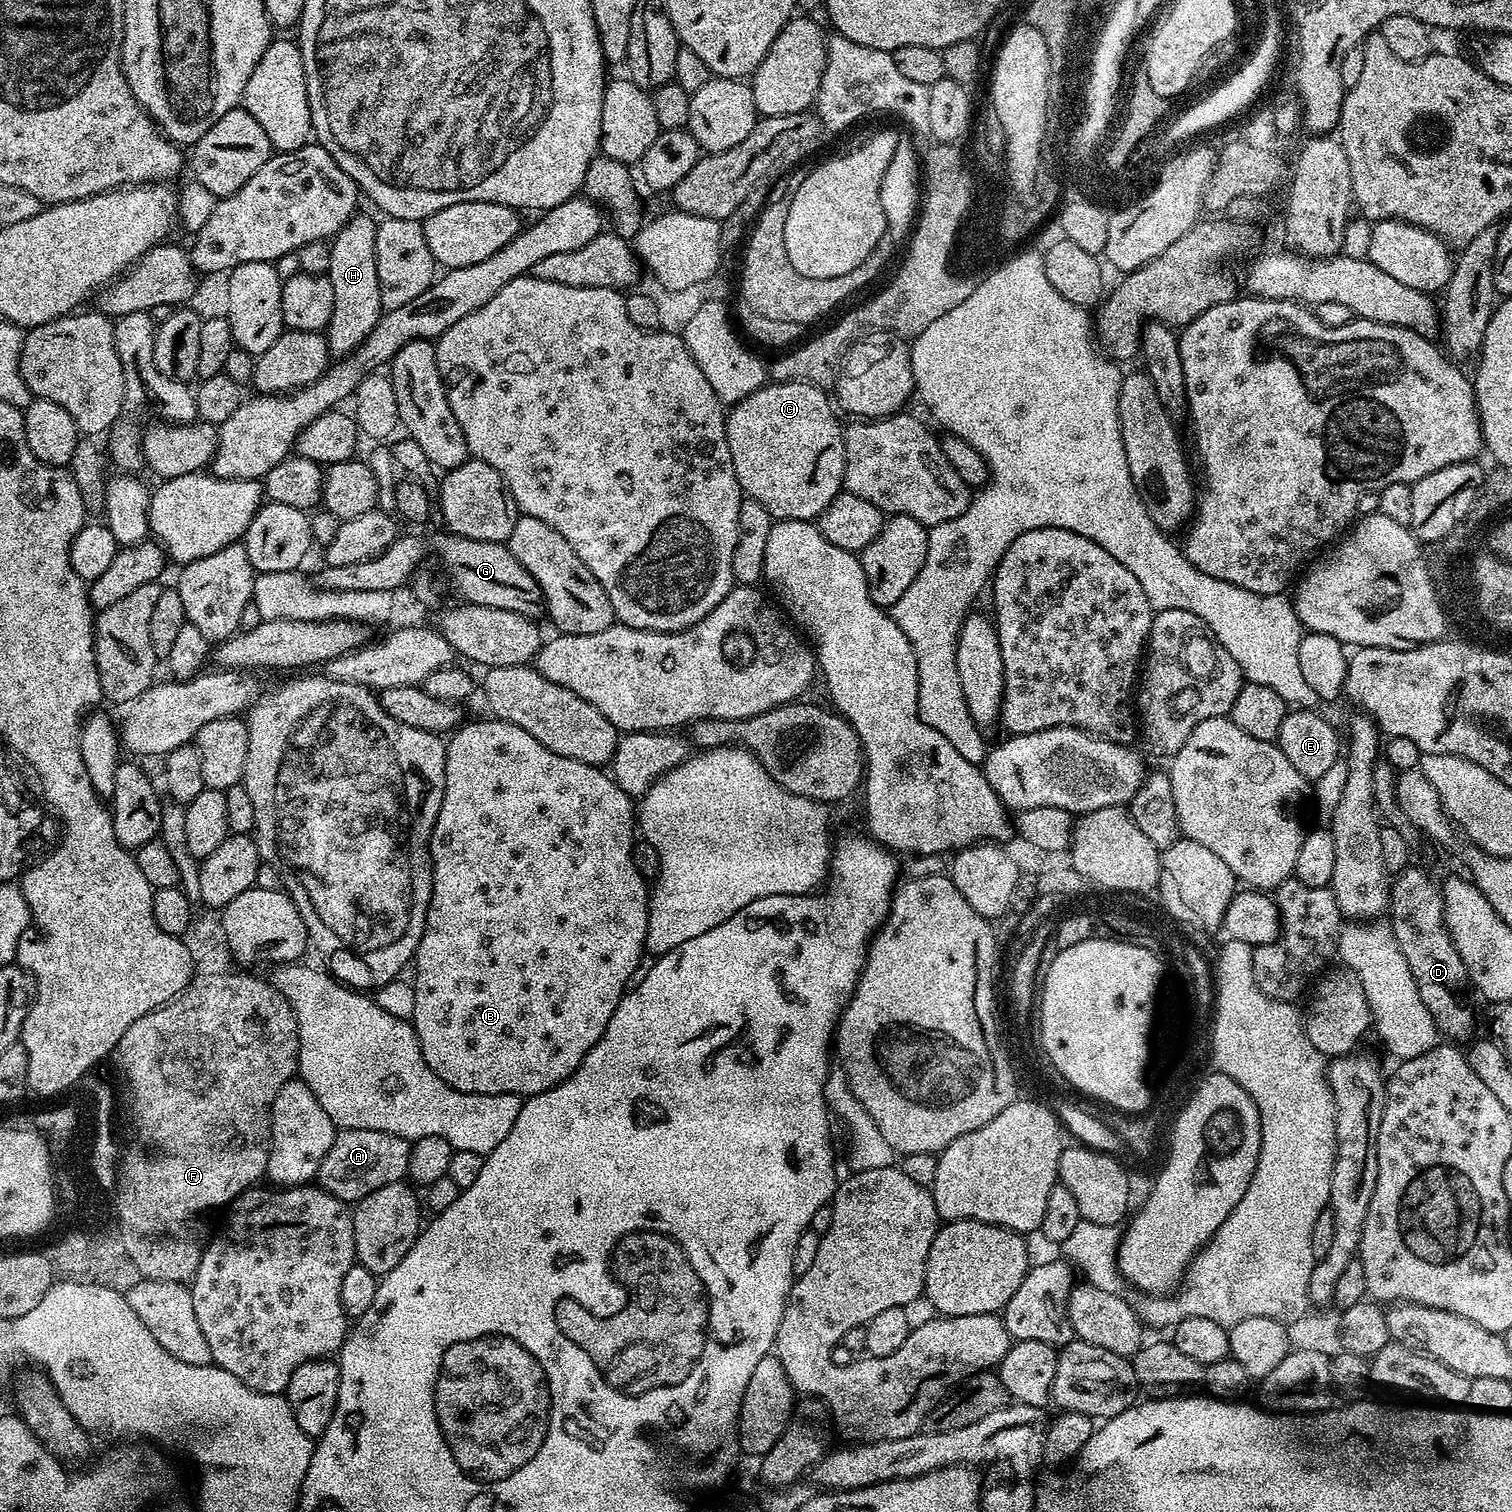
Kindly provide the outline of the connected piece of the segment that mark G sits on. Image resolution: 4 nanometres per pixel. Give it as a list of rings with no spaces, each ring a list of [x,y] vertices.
[[[443,535],[433,542],[432,548],[436,551],[449,582],[456,587],[461,601],[510,610],[529,618],[539,617],[539,612],[541,615],[544,596],[540,593],[538,582],[534,582],[534,578],[520,565],[518,558],[514,558],[507,543],[478,542],[474,538]]]

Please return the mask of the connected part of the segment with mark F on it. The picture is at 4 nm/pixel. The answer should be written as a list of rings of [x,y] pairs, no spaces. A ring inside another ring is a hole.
[[[229,970],[220,974],[196,974],[193,975],[192,981],[181,990],[180,995],[174,997],[168,1004],[164,1004],[160,1008],[155,1008],[153,1012],[142,1014],[142,1018],[138,1018],[138,1022],[134,1022],[126,1030],[126,1034],[122,1034],[122,1038],[116,1043],[116,1051],[114,1053],[114,1061],[116,1060],[116,1068],[120,1071],[120,1076],[124,1079],[124,1084],[128,1087],[128,1100],[132,1103],[132,1116],[136,1119],[136,1128],[140,1131],[140,1136],[148,1144],[153,1144],[154,1147],[160,1148],[160,1156],[148,1156],[145,1160],[132,1160],[125,1166],[124,1170],[119,1173],[118,1178],[122,1182],[122,1190],[119,1194],[119,1208],[120,1217],[123,1217],[123,1231],[124,1240],[127,1241],[128,1252],[131,1252],[132,1259],[136,1264],[140,1265],[143,1272],[147,1272],[154,1280],[161,1280],[162,1282],[174,1282],[183,1284],[191,1281],[192,1275],[198,1270],[198,1262],[202,1258],[205,1245],[210,1239],[210,1231],[208,1227],[212,1224],[212,1216],[208,1212],[216,1212],[219,1208],[227,1206],[231,1200],[236,1200],[244,1191],[247,1190],[248,1184],[252,1184],[255,1180],[264,1180],[268,1171],[268,1145],[272,1143],[272,1107],[274,1106],[274,1098],[278,1098],[278,1090],[282,1090],[282,1086],[288,1080],[293,1079],[298,1072],[298,1061],[300,1058],[300,1027],[296,1021],[294,1010],[290,1006],[290,1002],[285,998],[277,988],[273,986],[267,979],[259,980],[256,976],[243,976],[242,973],[236,970]]]

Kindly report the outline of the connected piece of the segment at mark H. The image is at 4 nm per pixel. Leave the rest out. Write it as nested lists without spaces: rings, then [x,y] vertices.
[[[351,216],[330,240],[330,266],[326,273],[334,290],[334,314],[326,329],[328,351],[333,357],[343,358],[353,352],[374,330],[382,315],[378,265],[375,261],[375,232],[377,221],[368,216]]]

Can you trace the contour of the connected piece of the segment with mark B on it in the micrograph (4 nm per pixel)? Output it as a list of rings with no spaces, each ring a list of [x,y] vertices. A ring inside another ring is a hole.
[[[487,718],[488,720],[476,720],[473,724],[461,723],[447,737],[446,740],[446,790],[442,794],[442,806],[438,810],[438,818],[434,822],[434,830],[430,838],[430,854],[432,855],[432,893],[430,894],[430,906],[426,914],[426,926],[422,938],[418,942],[418,950],[414,957],[414,969],[416,968],[416,980],[412,984],[414,990],[414,1014],[411,1018],[411,1026],[416,1031],[416,1040],[420,1043],[422,1058],[426,1065],[434,1072],[443,1084],[448,1084],[454,1090],[469,1092],[470,1094],[494,1095],[514,1094],[521,1098],[536,1096],[539,1092],[545,1092],[560,1084],[568,1076],[576,1071],[586,1054],[602,1038],[606,1030],[606,1022],[610,1022],[610,1014],[618,1006],[618,1002],[628,991],[637,975],[636,967],[640,964],[640,955],[645,955],[644,939],[646,938],[646,926],[648,925],[648,897],[650,895],[649,881],[634,866],[634,800],[624,793],[615,780],[603,767],[586,762],[578,762],[574,758],[562,758],[562,754],[554,754],[554,750],[546,750],[538,738],[526,734],[526,730],[514,726],[505,720]]]

